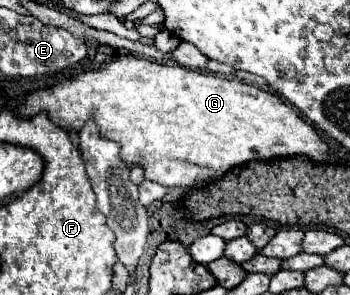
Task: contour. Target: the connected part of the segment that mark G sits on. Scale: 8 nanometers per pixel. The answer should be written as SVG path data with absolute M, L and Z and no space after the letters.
M122 56L96 70L80 72L62 84L36 90L28 94L24 102L16 104L20 118L32 118L38 112L46 112L48 118L66 132L80 132L88 118L96 120L94 124L100 136L120 144L120 160L124 160L126 166L142 166L144 180L158 182L166 188L196 188L196 184L218 180L230 168L250 160L304 154L316 162L328 162L330 154L318 132L276 94L238 82L236 78L200 74L184 66L166 66L134 56Z

